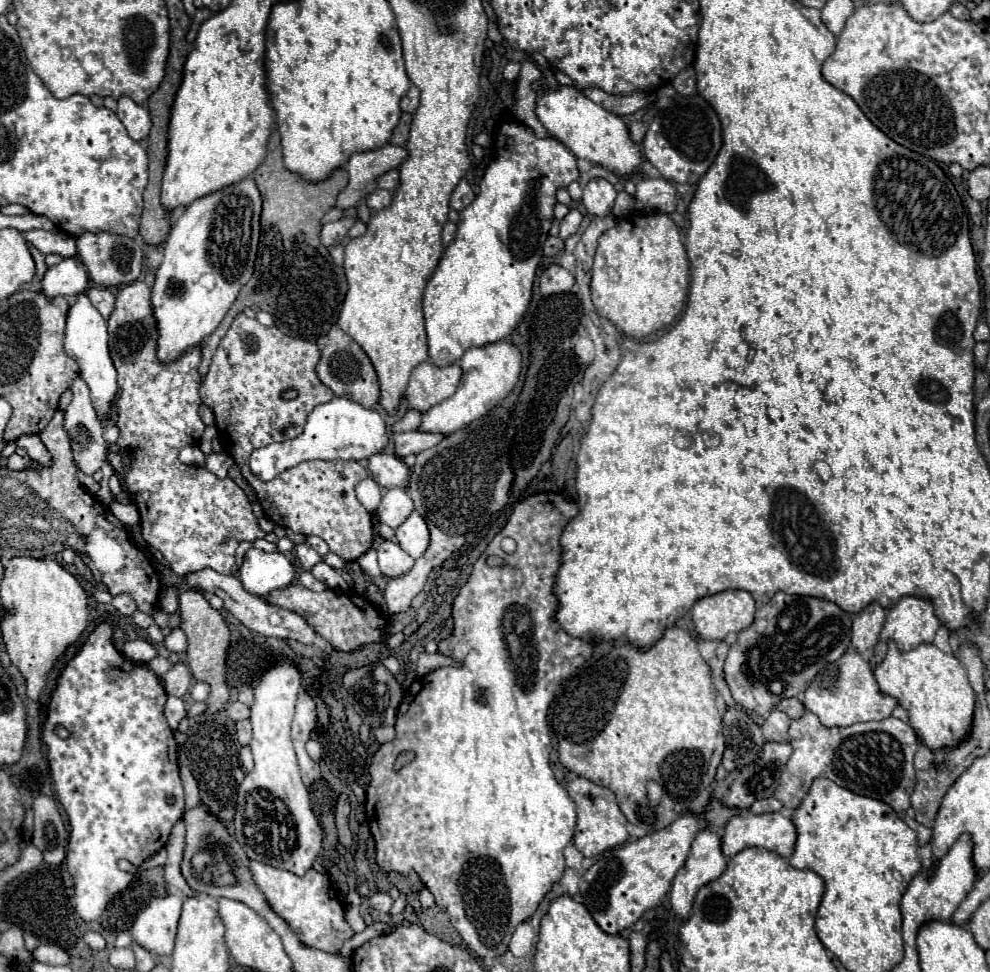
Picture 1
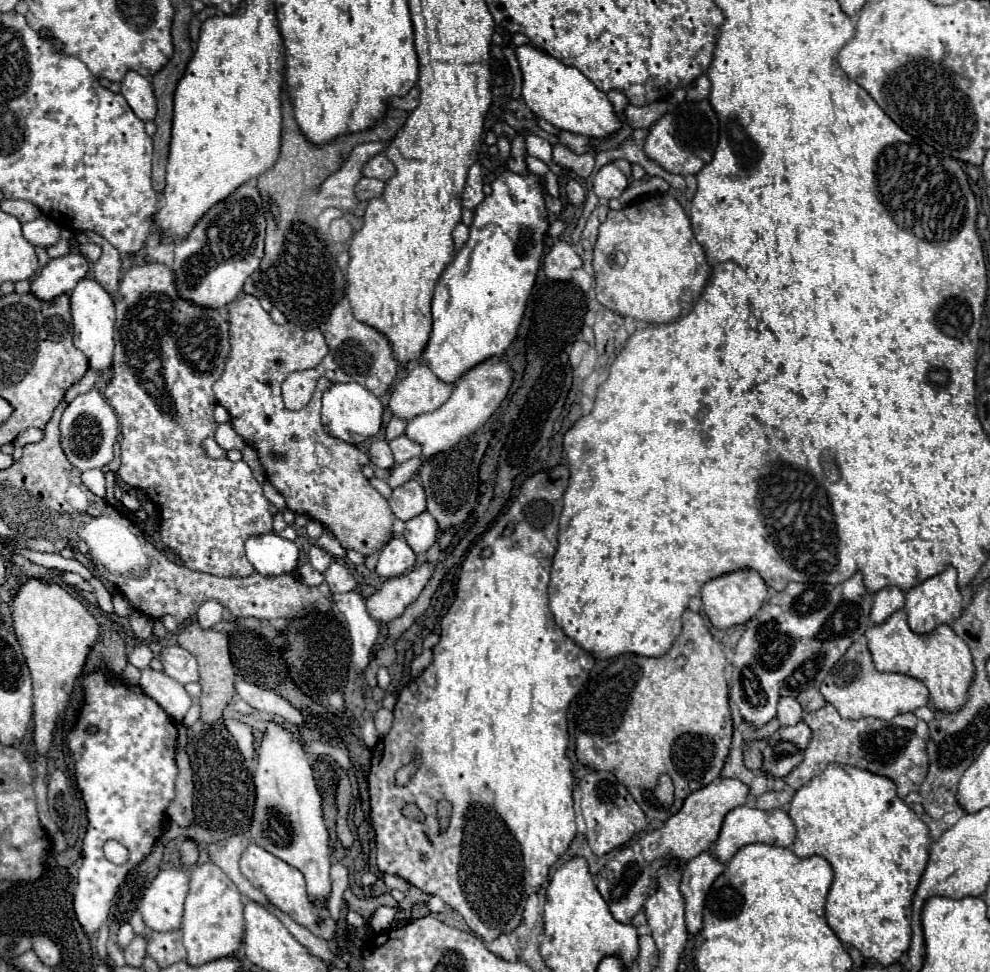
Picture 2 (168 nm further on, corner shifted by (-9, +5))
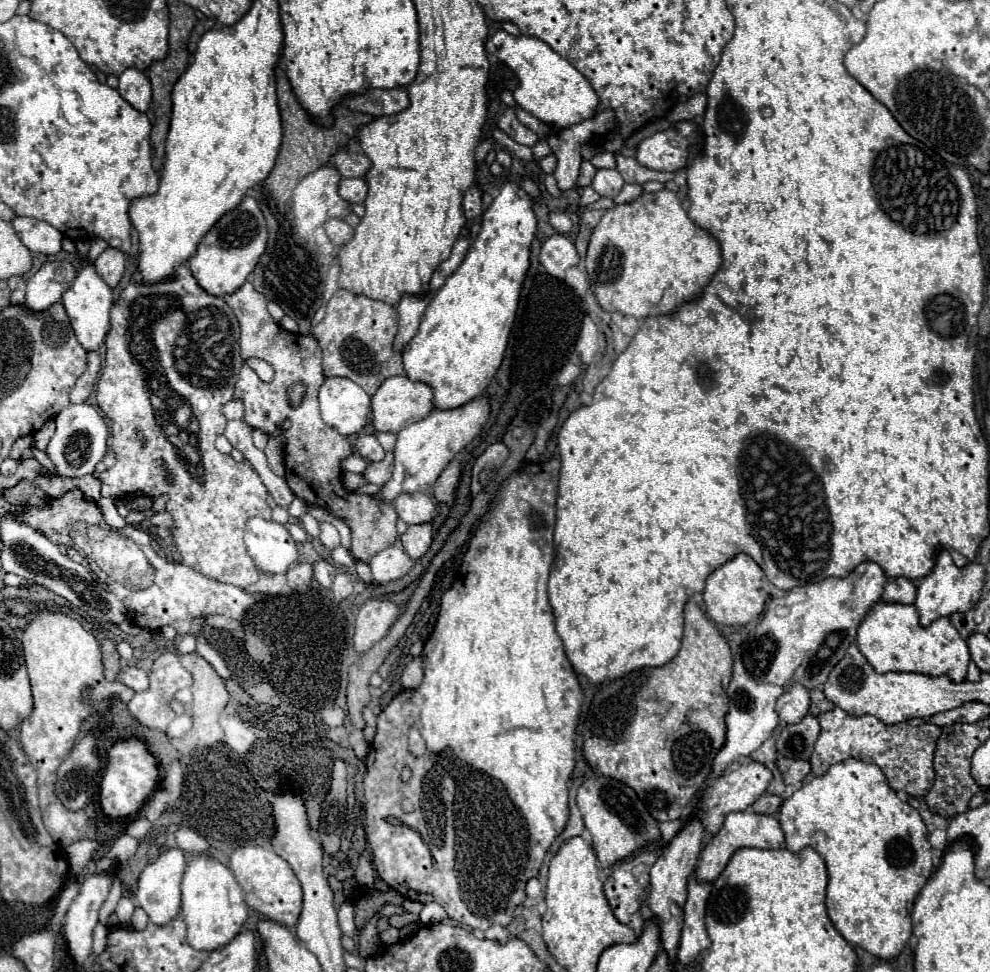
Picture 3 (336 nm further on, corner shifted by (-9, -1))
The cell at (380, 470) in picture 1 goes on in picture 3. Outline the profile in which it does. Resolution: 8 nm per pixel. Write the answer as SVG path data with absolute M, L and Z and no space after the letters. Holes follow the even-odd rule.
M360 435L356 439L354 449L358 451L360 457L370 459L370 461L382 461L384 459L384 449L380 447L376 435Z

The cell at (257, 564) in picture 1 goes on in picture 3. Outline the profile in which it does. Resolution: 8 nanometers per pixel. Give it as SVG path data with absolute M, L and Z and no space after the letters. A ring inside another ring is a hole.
M262 517L246 521L246 549L262 573L286 573L298 559L296 543L282 523Z

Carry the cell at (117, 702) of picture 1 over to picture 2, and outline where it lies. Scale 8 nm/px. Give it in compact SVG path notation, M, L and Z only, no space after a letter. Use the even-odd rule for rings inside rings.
M102 667L82 679L82 691L82 709L76 725L66 737L74 759L76 785L82 793L88 815L88 829L82 845L84 859L78 871L78 887L74 891L74 911L84 931L94 935L106 921L120 883L138 861L144 861L150 855L154 843L168 827L168 815L164 811L176 795L178 729L166 711L150 699L142 687L128 685ZM88 725L96 725L100 731L88 735ZM108 839L116 839L130 851L130 859L124 865L114 865L104 857L102 847Z

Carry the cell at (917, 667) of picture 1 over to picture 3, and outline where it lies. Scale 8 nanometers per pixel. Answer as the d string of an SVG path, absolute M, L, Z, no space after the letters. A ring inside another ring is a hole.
M884 601L874 603L874 607L870 607L868 615L858 625L856 645L878 673L914 671L914 673L924 673L924 675L932 675L932 677L948 675L956 683L960 683L966 679L966 667L970 663L968 643L958 635L958 631L954 629L954 625L950 623L948 617L938 617L928 627L922 627L920 619L918 619L918 609L914 605L902 605L902 603L884 603Z

